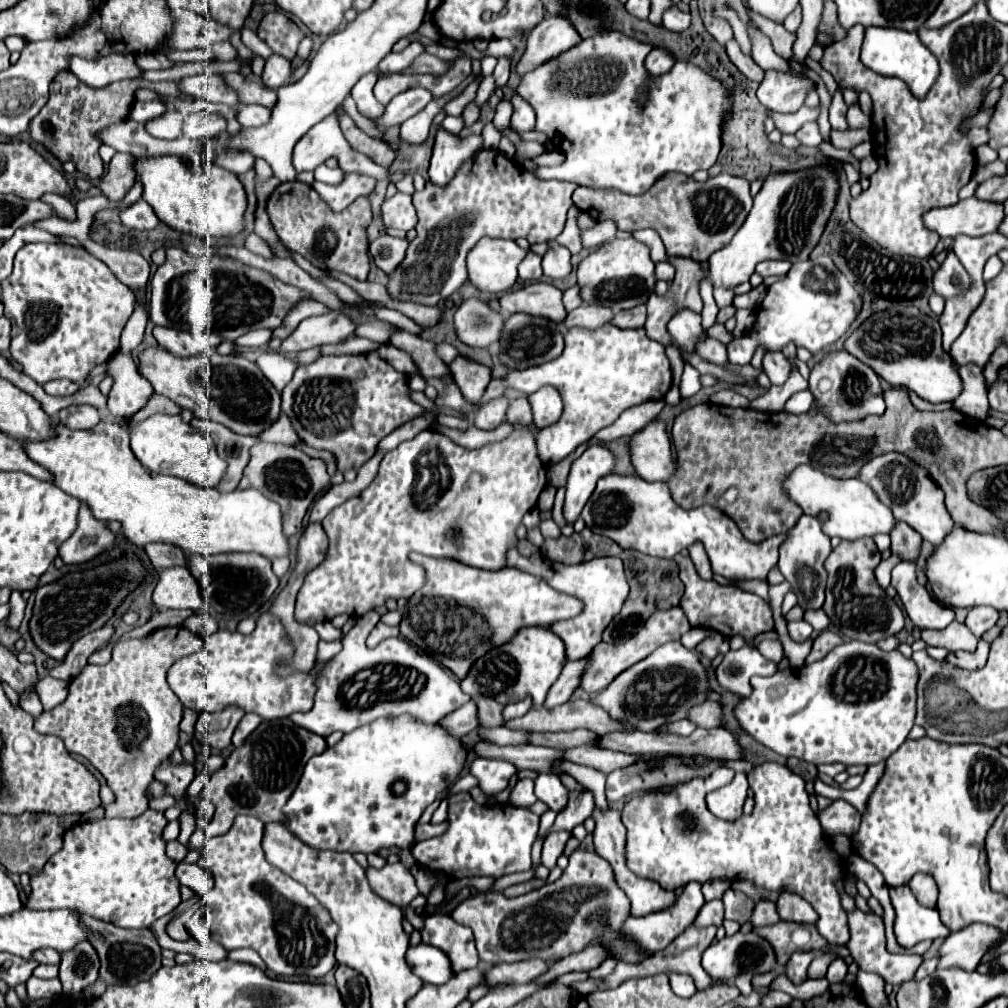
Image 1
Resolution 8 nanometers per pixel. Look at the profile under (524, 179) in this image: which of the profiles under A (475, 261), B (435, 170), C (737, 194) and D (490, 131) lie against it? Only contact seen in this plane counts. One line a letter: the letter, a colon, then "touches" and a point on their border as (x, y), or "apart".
A: touches (475, 245)
B: touches (456, 173)
C: touches (571, 196)
D: touches (490, 149)

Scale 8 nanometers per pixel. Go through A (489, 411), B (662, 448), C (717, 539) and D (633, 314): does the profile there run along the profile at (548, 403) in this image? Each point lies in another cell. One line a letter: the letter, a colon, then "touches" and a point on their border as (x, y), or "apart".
A: apart
B: apart
C: apart
D: apart

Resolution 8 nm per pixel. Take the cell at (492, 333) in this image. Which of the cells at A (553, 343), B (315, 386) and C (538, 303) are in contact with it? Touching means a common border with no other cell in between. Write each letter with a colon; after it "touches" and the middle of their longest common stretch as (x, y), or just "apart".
A: touches (504, 326)
B: apart
C: touches (502, 311)

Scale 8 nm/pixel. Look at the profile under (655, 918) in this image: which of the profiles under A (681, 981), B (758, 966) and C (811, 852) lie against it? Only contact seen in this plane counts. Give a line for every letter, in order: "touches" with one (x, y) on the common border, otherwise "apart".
A: apart
B: apart
C: touches (692, 881)

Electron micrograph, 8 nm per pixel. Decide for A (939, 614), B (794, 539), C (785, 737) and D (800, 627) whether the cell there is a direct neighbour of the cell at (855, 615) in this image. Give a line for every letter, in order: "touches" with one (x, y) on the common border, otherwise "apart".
A: touches (901, 606)
B: touches (826, 577)
C: touches (860, 640)
D: apart

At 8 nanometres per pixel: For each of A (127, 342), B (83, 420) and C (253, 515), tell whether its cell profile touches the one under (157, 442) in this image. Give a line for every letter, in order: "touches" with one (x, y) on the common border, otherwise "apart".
A: apart
B: apart
C: touches (163, 473)

